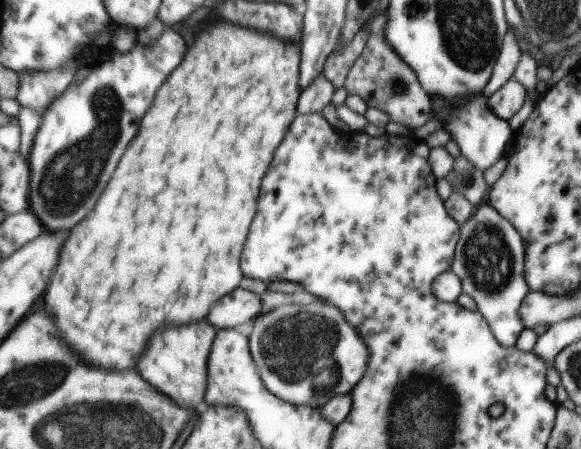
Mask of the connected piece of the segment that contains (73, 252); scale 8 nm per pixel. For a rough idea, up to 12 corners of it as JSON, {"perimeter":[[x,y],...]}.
{"perimeter":[[207,28],[45,308],[95,368],[241,286],[301,45]]}

